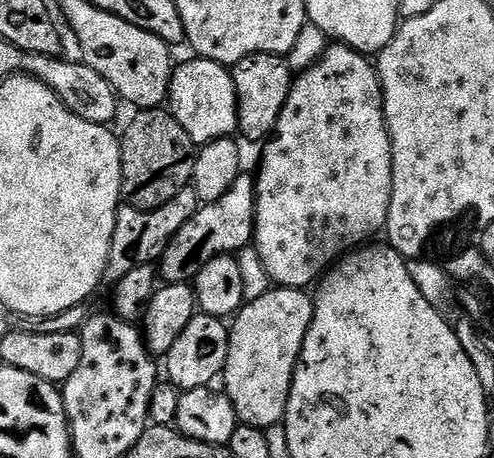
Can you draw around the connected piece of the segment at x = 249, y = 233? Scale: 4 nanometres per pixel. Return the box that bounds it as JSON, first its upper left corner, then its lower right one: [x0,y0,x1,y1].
[157,173,255,283]

